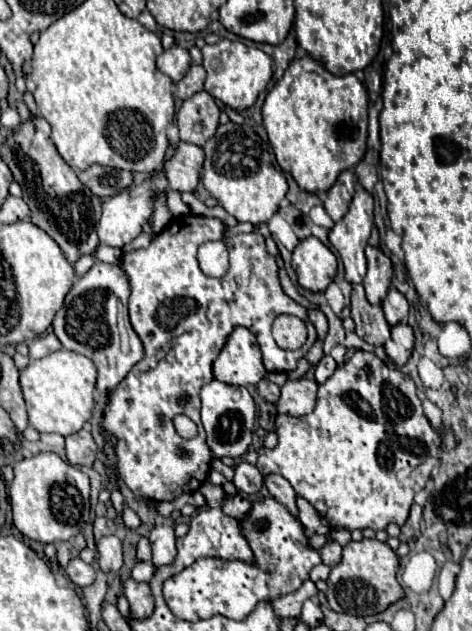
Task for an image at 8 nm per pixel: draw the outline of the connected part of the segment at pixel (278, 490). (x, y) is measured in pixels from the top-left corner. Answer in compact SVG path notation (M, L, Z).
M266 475L266 477L264 477L264 485L268 487L270 495L272 495L276 501L280 501L282 505L286 505L292 515L298 515L298 511L296 511L296 501L294 501L296 491L292 491L292 485L290 485L284 477L280 477L280 475Z

